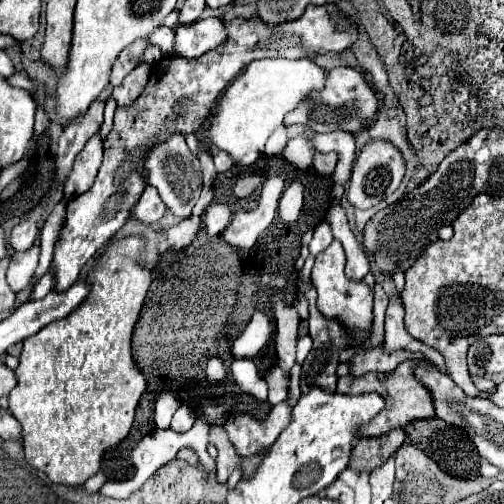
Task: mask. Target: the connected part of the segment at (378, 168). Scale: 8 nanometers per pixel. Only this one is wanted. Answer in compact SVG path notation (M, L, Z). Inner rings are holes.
M383 139L369 141L355 159L349 189L347 189L347 199L357 209L375 207L399 187L403 175L405 175L405 161L401 153L389 141L383 141Z

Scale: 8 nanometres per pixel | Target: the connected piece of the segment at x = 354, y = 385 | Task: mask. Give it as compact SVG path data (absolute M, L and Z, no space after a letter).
M413 361L401 363L393 373L367 373L361 377L345 375L337 381L337 393L347 393L347 395L355 393L357 395L357 393L369 393L369 391L383 393L383 397L387 397L387 405L369 421L369 425L365 425L365 429L359 431L359 437L379 437L391 429L405 427L413 419L435 417L429 391L413 377Z

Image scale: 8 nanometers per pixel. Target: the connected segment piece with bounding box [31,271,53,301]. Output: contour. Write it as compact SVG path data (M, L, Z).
M47 271L47 275L43 275L43 277L37 281L31 299L35 299L35 301L37 301L37 299L43 299L51 289L53 289L53 273Z

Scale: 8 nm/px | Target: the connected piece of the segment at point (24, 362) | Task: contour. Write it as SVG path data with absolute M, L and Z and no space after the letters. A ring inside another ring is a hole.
M125 237L115 241L105 251L103 259L91 269L91 293L83 305L23 341L21 363L15 371L19 383L9 393L9 411L21 423L25 461L43 471L53 483L75 489L83 485L89 477L101 471L105 455L131 431L135 409L143 393L143 373L139 373L133 361L131 333L151 285L151 271L139 263L143 249L143 237Z

